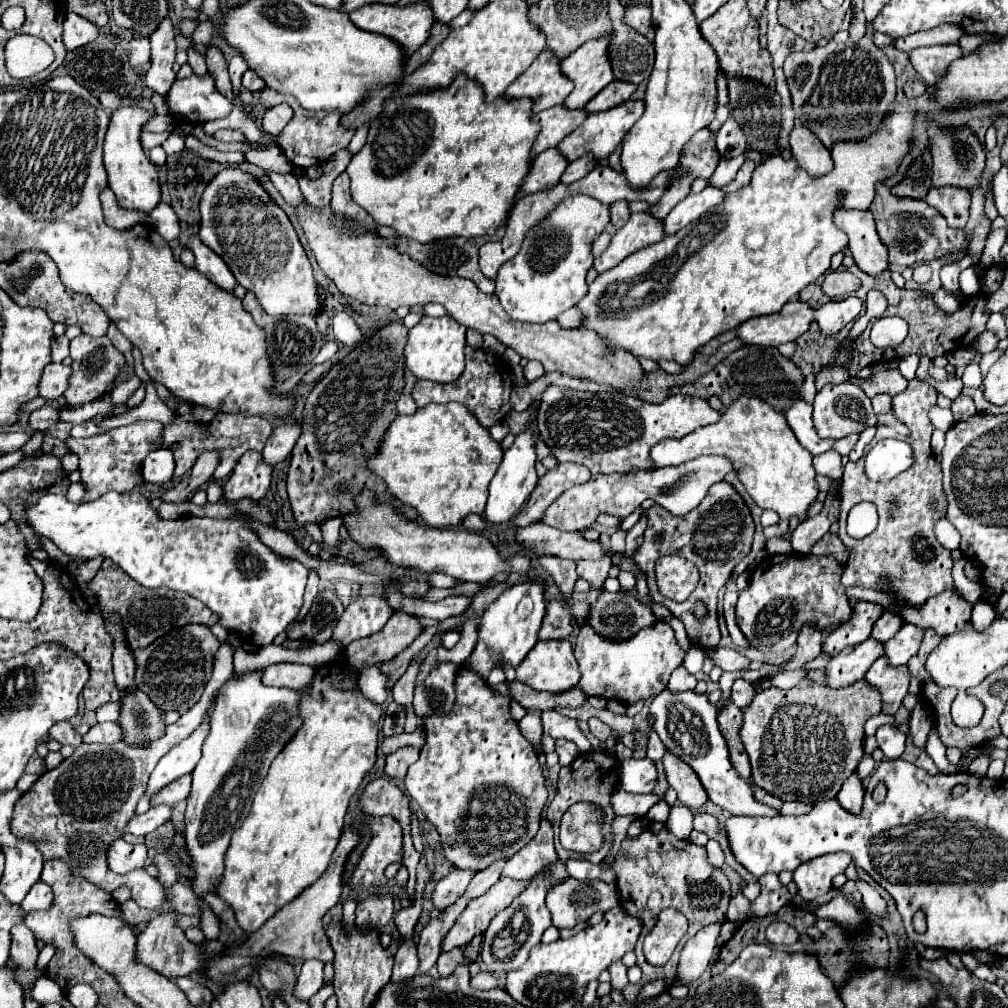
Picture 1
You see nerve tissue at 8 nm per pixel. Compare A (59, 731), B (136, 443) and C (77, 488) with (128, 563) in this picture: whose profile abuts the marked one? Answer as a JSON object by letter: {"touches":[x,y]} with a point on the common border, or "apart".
{"A":"apart","B":{"touches":[107,492]},"C":{"touches":[71,501]}}

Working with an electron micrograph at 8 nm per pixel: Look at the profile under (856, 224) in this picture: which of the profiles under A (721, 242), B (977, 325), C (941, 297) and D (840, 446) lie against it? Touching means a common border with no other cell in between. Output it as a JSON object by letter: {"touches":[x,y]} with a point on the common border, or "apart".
{"A":{"touches":[840,228]},"B":{"touches":[869,274]},"C":"apart","D":"apart"}

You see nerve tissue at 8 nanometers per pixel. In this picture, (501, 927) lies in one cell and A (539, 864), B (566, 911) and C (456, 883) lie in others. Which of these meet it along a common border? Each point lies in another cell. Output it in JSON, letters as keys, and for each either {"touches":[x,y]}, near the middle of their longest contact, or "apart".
{"A":{"touches":[543,868]},"B":{"touches":[546,903]},"C":"apart"}

